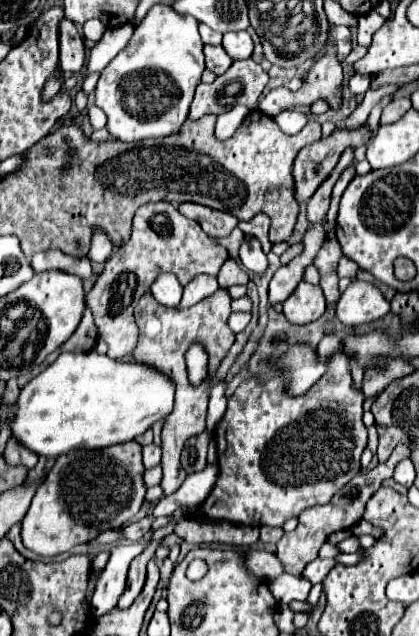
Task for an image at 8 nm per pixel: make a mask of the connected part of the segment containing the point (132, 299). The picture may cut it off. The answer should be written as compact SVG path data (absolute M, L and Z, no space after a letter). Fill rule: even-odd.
M149 202L143 204L133 218L133 232L125 246L117 248L115 254L105 262L103 272L95 280L91 292L85 296L87 308L93 312L99 328L99 338L109 344L109 358L125 358L133 354L137 346L137 324L133 320L133 308L139 298L149 292L151 284L159 274L171 272L185 286L197 274L215 276L227 256L227 250L207 236L195 220L183 216L171 202Z

